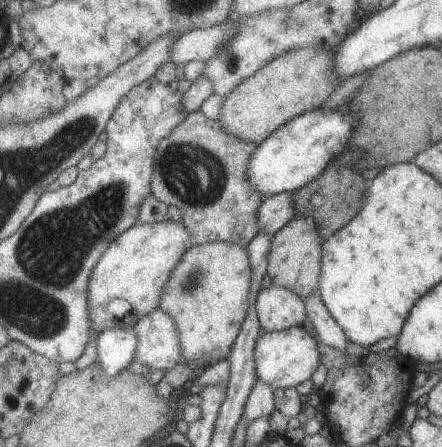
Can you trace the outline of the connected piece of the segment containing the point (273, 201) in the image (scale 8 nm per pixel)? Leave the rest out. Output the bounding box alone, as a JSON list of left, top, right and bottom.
[257,192,295,235]

